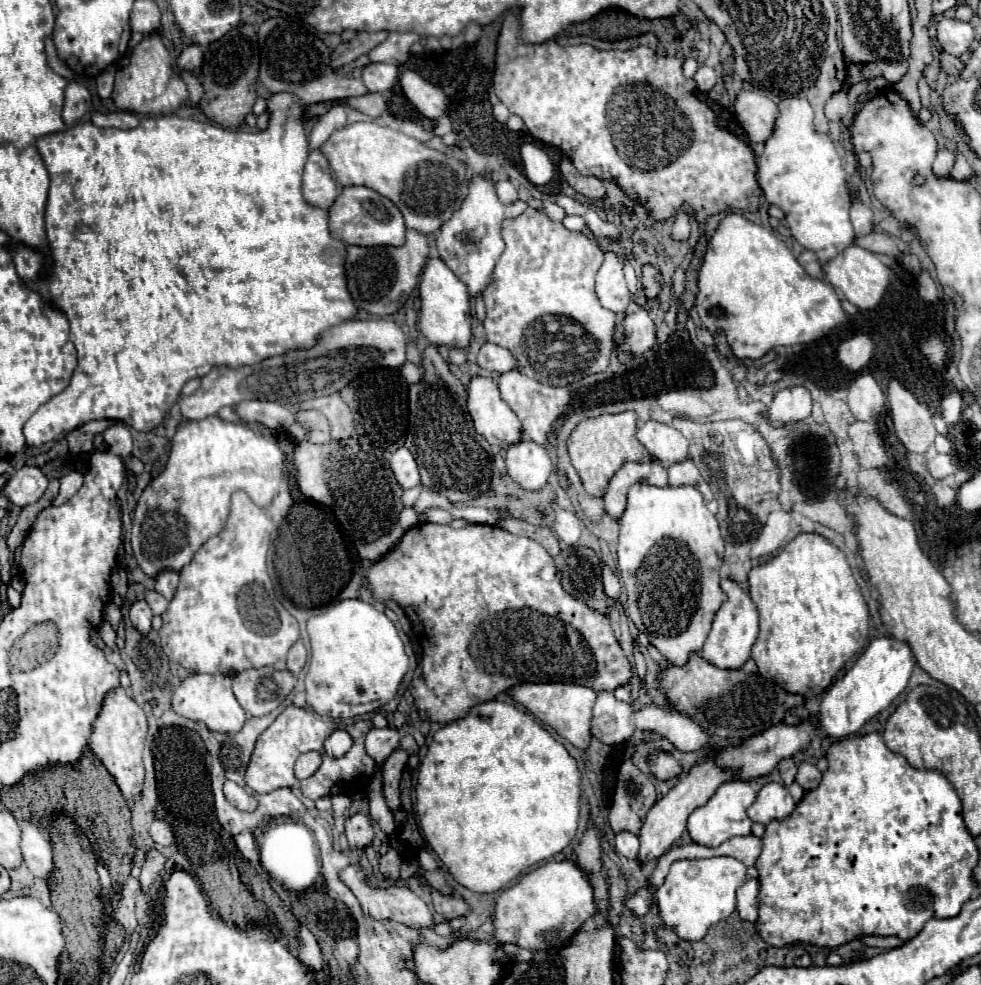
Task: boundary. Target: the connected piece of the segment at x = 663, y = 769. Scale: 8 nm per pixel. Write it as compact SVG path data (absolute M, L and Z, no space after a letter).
M656 752L654 756L650 756L650 768L652 768L654 776L660 778L660 780L674 778L674 776L678 776L682 772L680 764L668 752Z

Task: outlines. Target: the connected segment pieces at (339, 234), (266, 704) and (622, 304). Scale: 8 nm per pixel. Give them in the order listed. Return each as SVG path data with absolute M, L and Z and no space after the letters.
M346 186L336 202L328 208L330 214L330 234L344 244L356 246L402 246L404 244L404 218L400 210L378 192L366 186Z
M254 668L232 676L232 690L250 716L266 716L292 692L296 676L288 670Z
M612 250L604 252L604 262L596 274L596 294L600 304L616 314L624 314L632 300L624 280L624 262Z

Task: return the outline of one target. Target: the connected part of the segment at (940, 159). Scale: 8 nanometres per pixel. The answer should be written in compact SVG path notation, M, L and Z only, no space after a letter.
M948 150L940 152L940 154L936 156L936 162L932 164L932 174L934 174L934 178L946 178L946 176L950 176L952 166L954 166L954 154L948 152Z

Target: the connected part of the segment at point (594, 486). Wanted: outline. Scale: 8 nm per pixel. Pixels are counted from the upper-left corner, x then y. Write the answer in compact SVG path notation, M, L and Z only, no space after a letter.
M620 412L620 414L600 414L596 418L582 420L566 440L566 448L572 460L572 466L580 474L580 480L588 494L602 496L610 478L624 462L650 462L648 450L636 438L636 412Z

